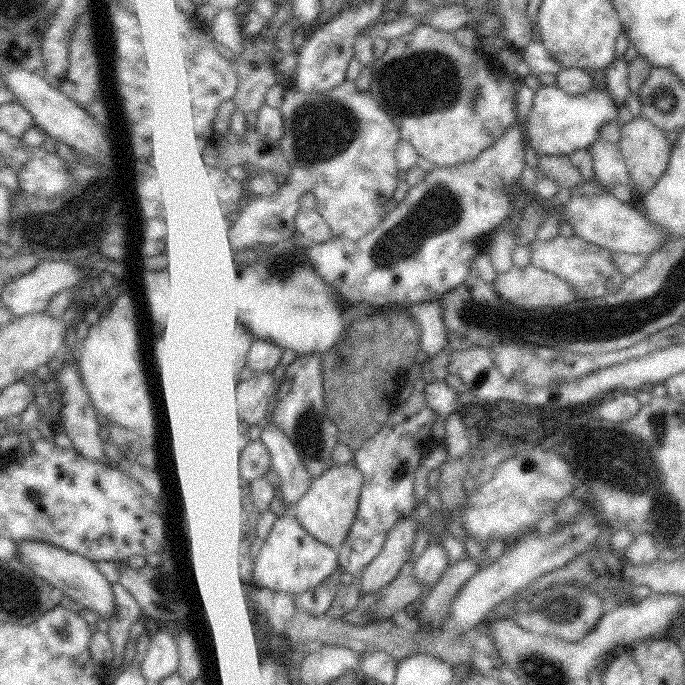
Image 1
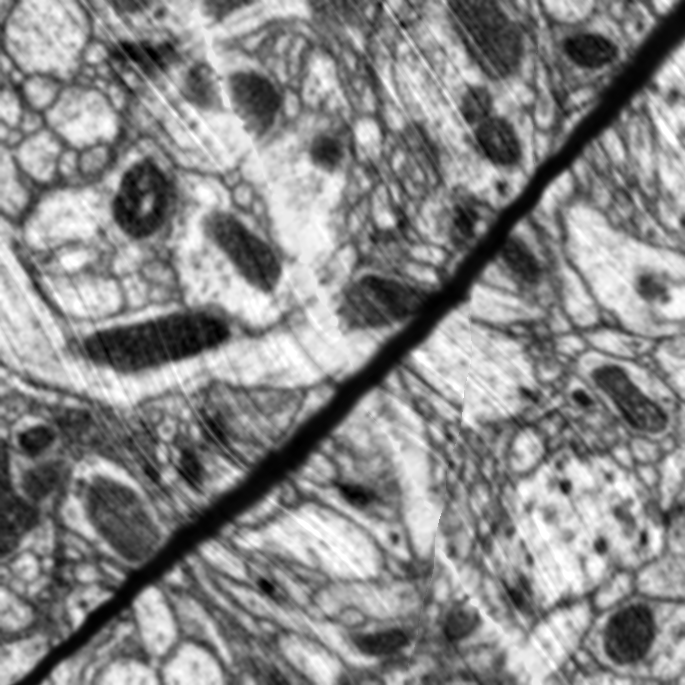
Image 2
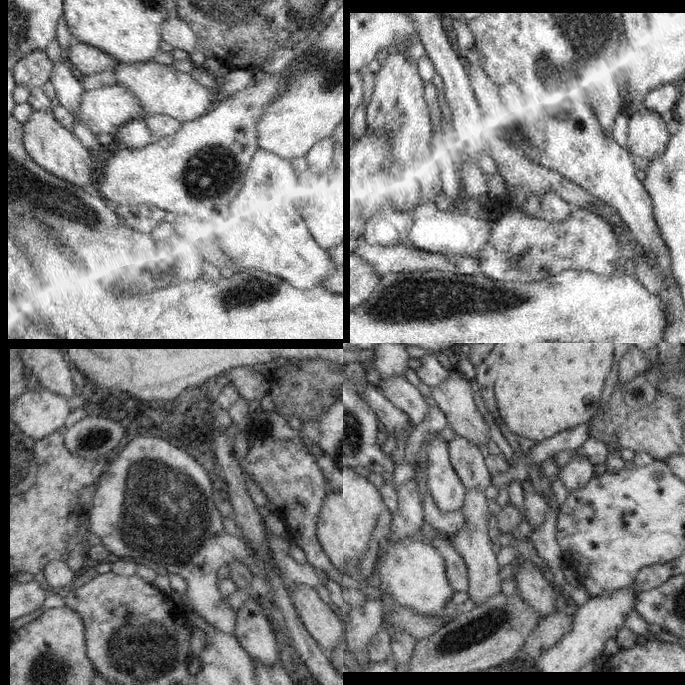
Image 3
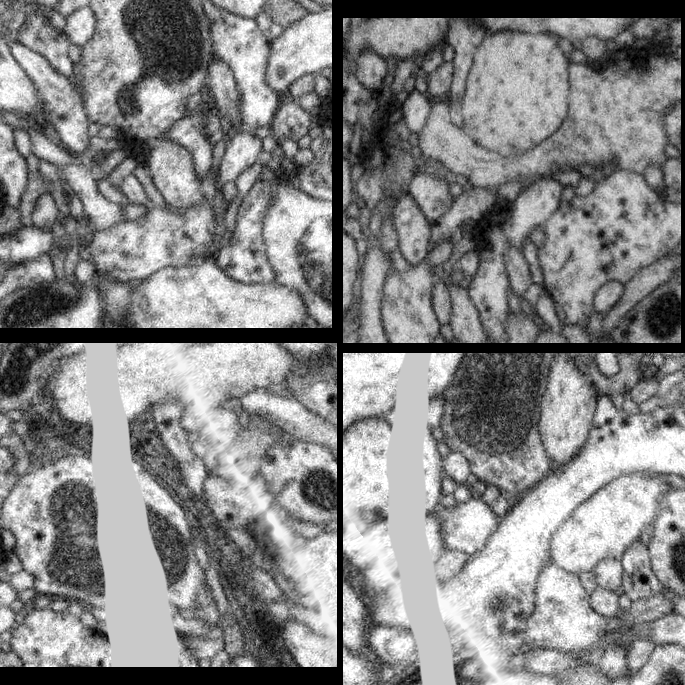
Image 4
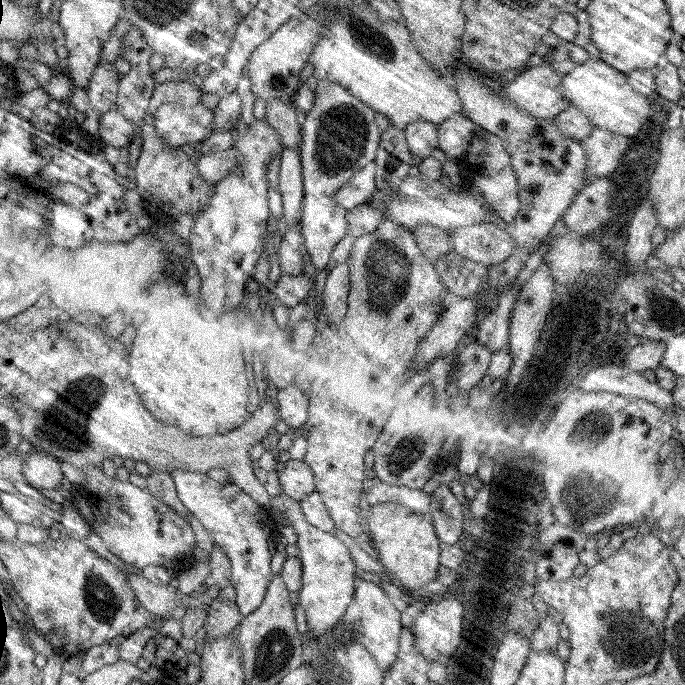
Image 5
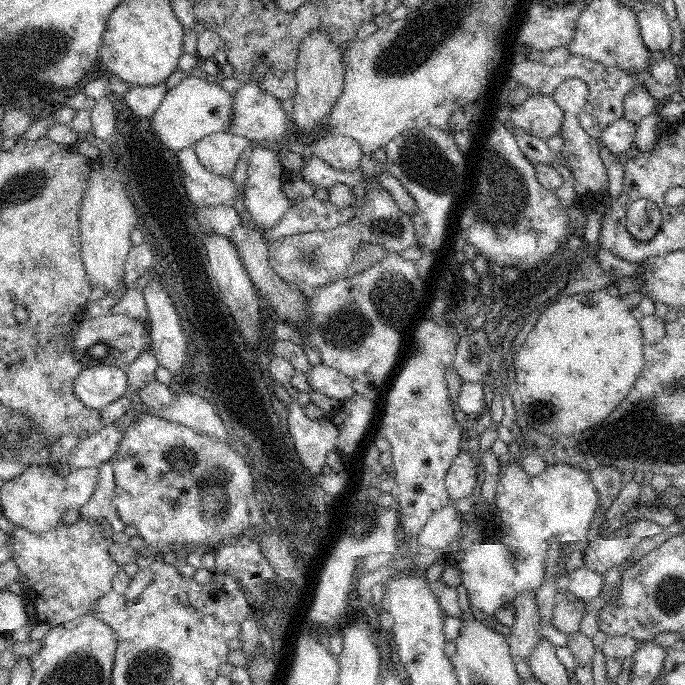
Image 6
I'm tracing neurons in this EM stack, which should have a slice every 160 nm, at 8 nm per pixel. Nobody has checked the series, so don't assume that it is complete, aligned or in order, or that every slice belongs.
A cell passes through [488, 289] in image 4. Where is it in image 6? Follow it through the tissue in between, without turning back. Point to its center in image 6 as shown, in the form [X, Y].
[537, 536]

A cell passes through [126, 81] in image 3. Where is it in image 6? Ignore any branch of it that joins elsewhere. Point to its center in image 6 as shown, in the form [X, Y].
[257, 116]

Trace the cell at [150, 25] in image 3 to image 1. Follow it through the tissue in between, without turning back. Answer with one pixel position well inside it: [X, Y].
[578, 28]

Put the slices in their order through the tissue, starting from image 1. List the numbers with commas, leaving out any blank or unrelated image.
1, 2, 3, 4, 5, 6

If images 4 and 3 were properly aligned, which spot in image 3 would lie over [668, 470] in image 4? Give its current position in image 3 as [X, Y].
[400, 54]

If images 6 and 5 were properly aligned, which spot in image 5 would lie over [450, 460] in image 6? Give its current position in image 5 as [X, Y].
[314, 472]

